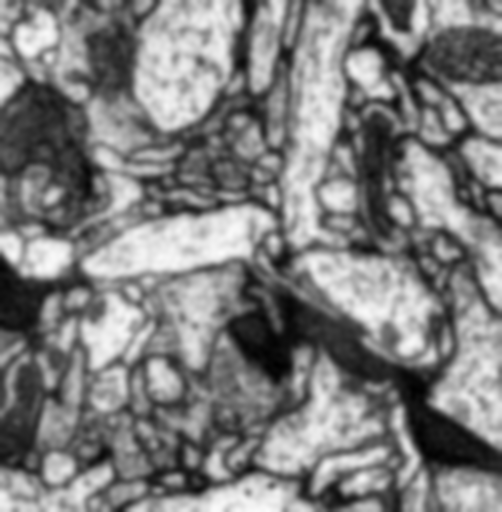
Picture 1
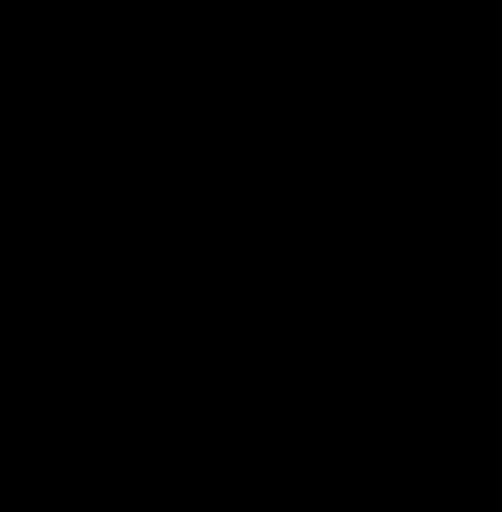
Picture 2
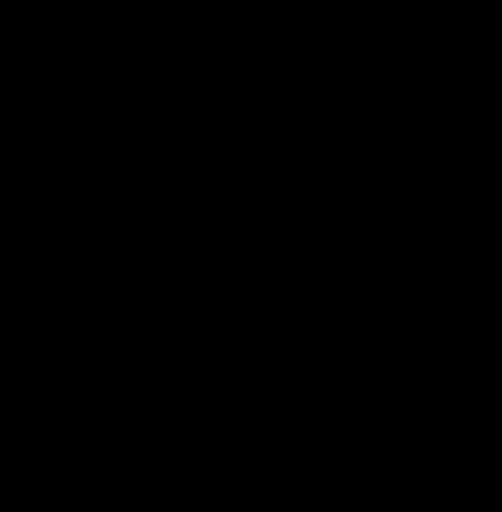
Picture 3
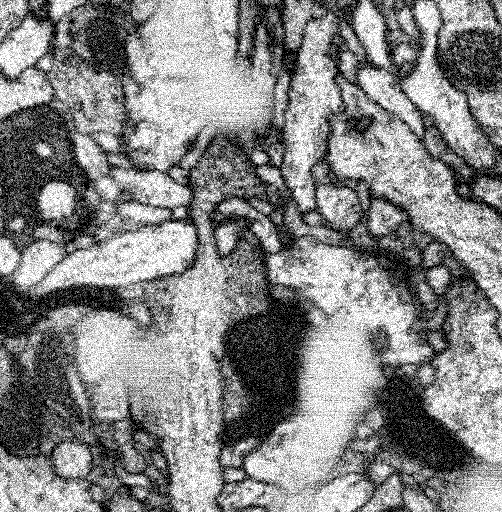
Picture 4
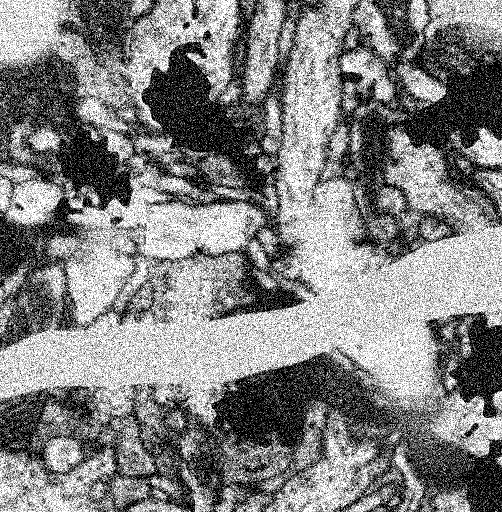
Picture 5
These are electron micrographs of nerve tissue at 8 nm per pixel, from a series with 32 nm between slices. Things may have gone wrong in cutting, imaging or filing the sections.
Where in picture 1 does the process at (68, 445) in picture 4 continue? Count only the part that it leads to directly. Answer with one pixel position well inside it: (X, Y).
(56, 468)

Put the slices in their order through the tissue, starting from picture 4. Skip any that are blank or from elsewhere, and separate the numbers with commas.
4, 5, 1

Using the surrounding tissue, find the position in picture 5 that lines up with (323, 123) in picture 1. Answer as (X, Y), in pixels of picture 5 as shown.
(319, 123)

